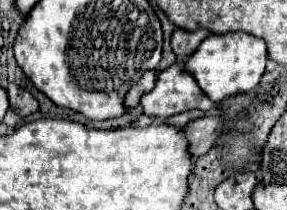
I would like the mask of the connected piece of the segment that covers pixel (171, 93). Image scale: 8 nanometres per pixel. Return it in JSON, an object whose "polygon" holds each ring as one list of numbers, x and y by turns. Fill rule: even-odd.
{"polygon":[[175,62,159,72,155,88,141,98,143,112,147,116,167,118,187,110,203,110,216,114,219,103,215,103,197,86,195,78,185,70,183,62]]}

